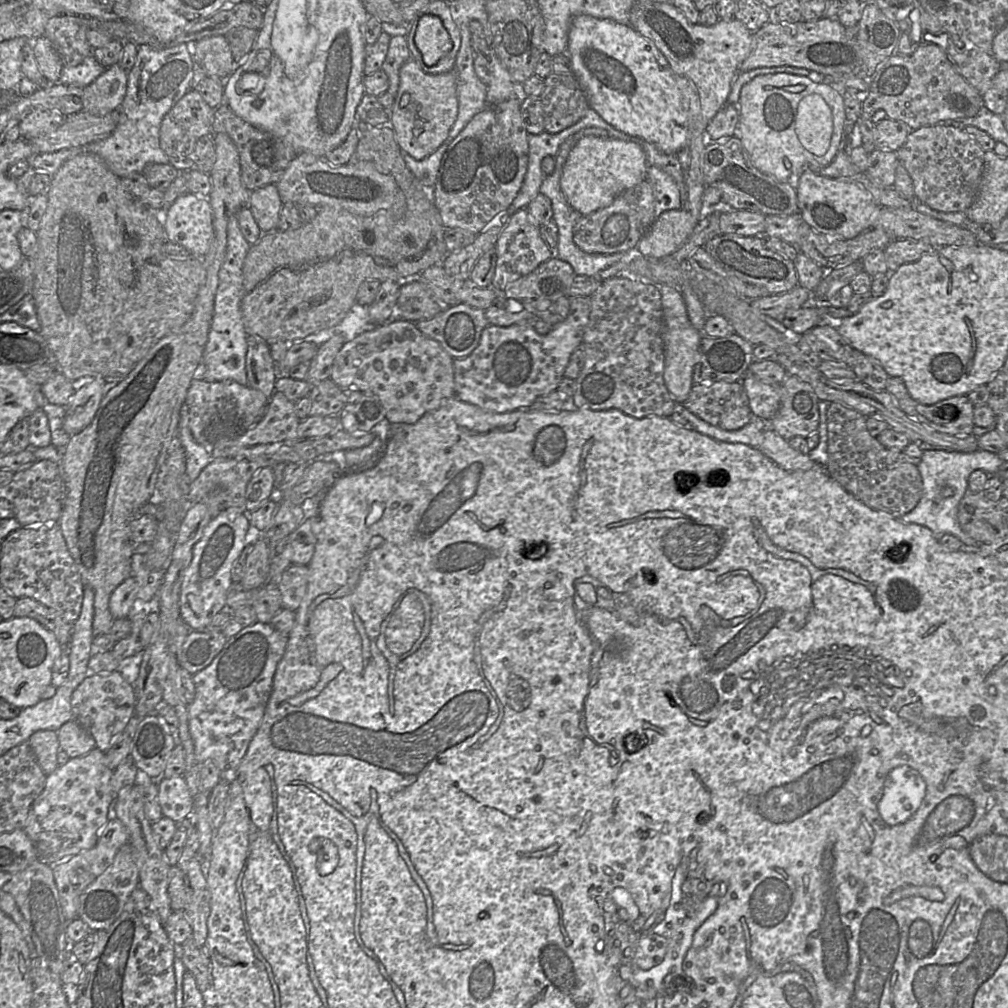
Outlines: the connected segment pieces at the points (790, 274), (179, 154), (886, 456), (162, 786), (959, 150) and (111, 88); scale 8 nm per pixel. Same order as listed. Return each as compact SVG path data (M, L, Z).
M719 234L704 245L707 254L726 272L743 282L764 288L768 295L783 293L798 285L794 262L780 253L768 248L763 236L740 236L737 234Z
M196 89L189 91L169 110L160 126L160 147L170 164L180 172L195 168L194 150L196 142L210 133L215 109L211 108Z
M831 402L827 409L828 461L825 470L848 493L869 506L900 518L911 511L922 496L922 479L917 465L911 463L903 451L883 446L876 437L869 434L866 418L860 412L838 402Z
M183 776L160 777L157 780L158 802L164 817L179 822L191 817L194 811L194 796Z
M934 125L912 130L896 151L914 184L915 196L942 212L966 212L976 199L983 172L984 151L963 128Z
M113 65L90 85L83 88L83 111L104 116L117 111L127 91L128 73Z

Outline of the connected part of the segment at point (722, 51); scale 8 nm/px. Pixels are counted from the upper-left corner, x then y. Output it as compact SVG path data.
M635 2L630 12L629 24L655 44L675 74L692 81L696 86L700 113L696 117L688 117L690 163L684 184L687 192L686 210L699 220L708 214L709 206L702 204L704 189L702 155L707 141L706 127L727 103L732 84L740 72L740 66L752 51L752 32L735 19L718 20L710 27L698 23L691 24L683 12L673 4L658 2Z

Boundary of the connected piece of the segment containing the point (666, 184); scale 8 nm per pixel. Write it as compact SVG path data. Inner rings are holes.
M656 166L647 167L646 180L654 194L654 219L667 210L681 209L681 196L675 180Z

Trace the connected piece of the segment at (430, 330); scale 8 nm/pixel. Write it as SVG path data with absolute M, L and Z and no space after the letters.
M465 303L444 306L434 317L416 323L428 338L437 341L453 358L465 358L479 344L482 330L490 325L482 309Z

